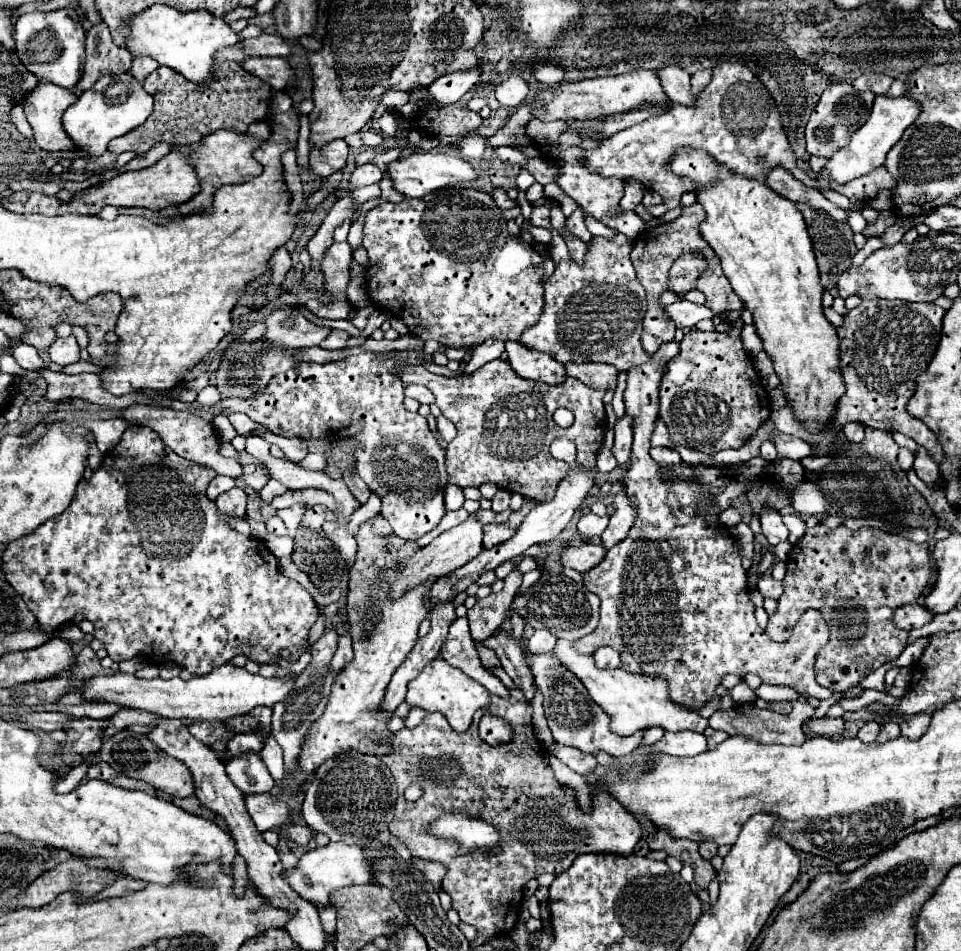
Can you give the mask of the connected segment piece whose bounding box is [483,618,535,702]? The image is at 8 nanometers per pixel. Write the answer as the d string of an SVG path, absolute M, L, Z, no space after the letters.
M513 618L513 634L509 636L505 630L499 630L497 636L487 638L483 644L499 656L505 672L511 676L515 686L525 694L527 702L533 702L535 686L533 686L533 674L525 662L523 650L521 650L521 636L523 636L523 626L525 622L521 618Z

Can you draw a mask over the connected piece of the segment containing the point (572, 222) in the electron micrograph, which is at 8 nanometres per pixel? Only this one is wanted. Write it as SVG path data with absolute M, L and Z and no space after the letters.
M577 208L569 218L567 218L567 222L565 222L565 232L563 234L567 234L567 238L571 236L571 238L577 238L577 240L581 240L581 242L589 242L591 240L591 234L589 234L589 230L585 228L585 222L583 222L583 210L581 208Z

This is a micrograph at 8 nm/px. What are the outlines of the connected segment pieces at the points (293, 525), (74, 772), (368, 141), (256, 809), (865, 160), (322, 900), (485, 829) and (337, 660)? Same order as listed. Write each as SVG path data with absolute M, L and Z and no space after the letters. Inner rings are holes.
M297 504L297 506L285 508L285 510L277 510L277 516L285 522L287 534L289 534L291 538L295 538L295 530L297 530L297 526L299 526L299 522L301 522L305 510L307 510L305 504Z
M91 762L83 764L83 766L75 766L75 768L71 768L71 772L69 772L61 782L57 782L57 794L67 794L67 792L71 792L71 790L81 782L81 778L85 776L89 764L91 764Z
M368 131L368 132L359 132L364 145L368 146L368 147L381 147L384 144L384 136L382 137L380 133L378 132L372 132L372 131Z
M245 794L245 808L259 832L273 830L291 816L289 806L273 794Z
M877 96L871 116L869 120L851 136L851 142L837 150L837 154L833 154L825 166L825 170L829 170L829 176L837 182L837 184L845 184L851 182L853 178L865 176L869 172L873 172L875 168L885 164L885 156L887 152L893 148L893 144L903 136L905 128L913 124L913 120L917 118L917 114L921 112L919 104L911 98L887 98L887 96Z
M329 842L327 846L321 846L303 854L299 860L299 866L295 870L285 872L285 878L289 886L311 904L331 904L329 902L331 892L343 886L373 884L371 860L365 858L365 852L361 850L361 846L349 846L345 842ZM305 880L309 880L309 884Z
M457 812L443 814L431 826L431 830L439 838L457 840L463 852L471 852L477 848L499 848L499 844L497 844L499 834L491 824L487 824L479 818L469 818L469 816L457 814Z
M343 634L343 636L339 638L339 648L337 648L337 652L335 652L335 656L333 656L333 662L331 662L333 672L339 674L339 672L345 668L345 662L351 662L351 660L353 660L351 638L349 638L349 634Z

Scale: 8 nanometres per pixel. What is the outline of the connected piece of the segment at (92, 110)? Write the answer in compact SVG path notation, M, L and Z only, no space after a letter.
M129 72L125 74L109 74L99 78L91 90L83 92L79 100L69 106L63 114L63 130L73 140L75 150L71 154L71 160L83 158L83 156L103 156L107 152L107 144L113 138L119 138L137 126L141 126L149 114L153 112L153 96L147 94Z

